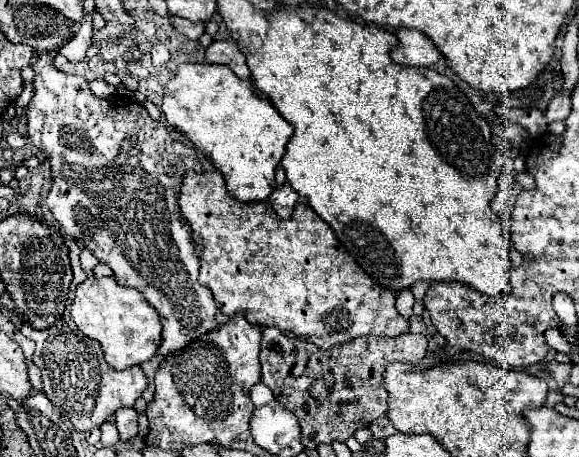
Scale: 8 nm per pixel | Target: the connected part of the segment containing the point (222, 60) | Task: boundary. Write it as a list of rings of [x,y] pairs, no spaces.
[[[215,40],[207,50],[205,50],[205,58],[211,64],[223,64],[229,66],[239,78],[249,78],[249,68],[245,64],[245,56],[241,54],[239,46],[235,42],[227,42],[227,40]]]

